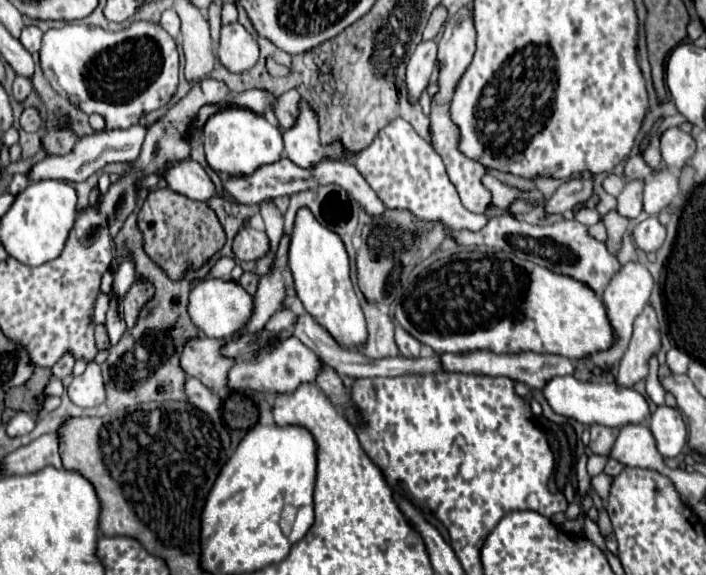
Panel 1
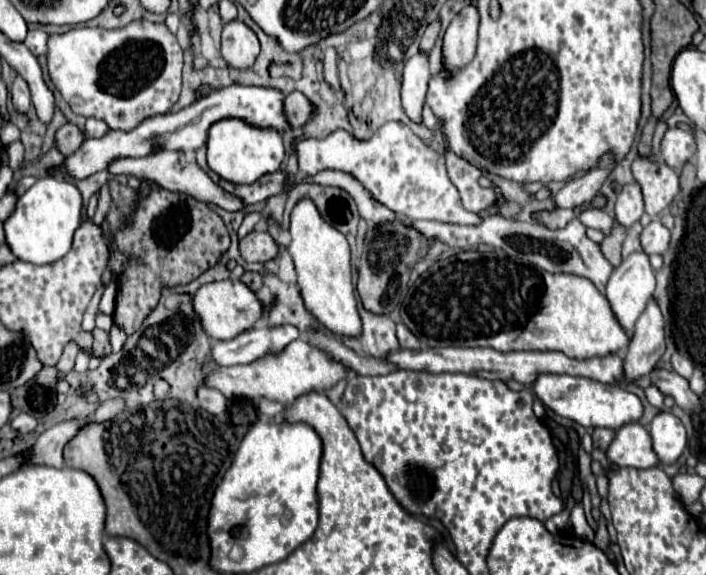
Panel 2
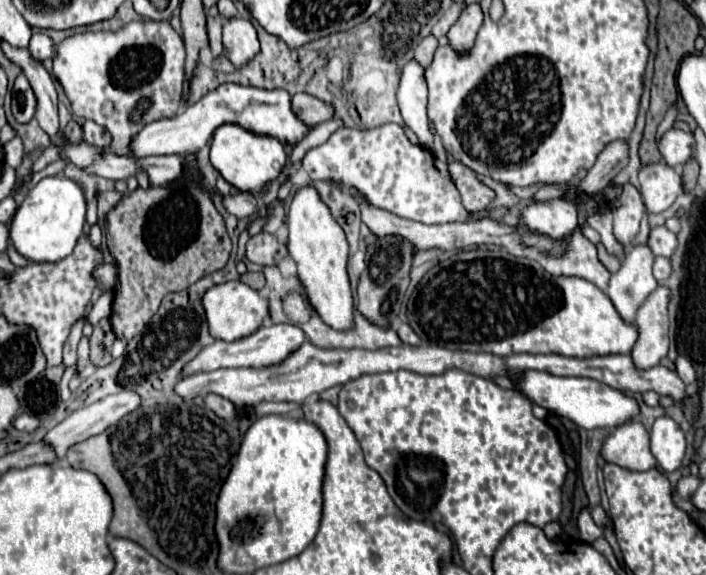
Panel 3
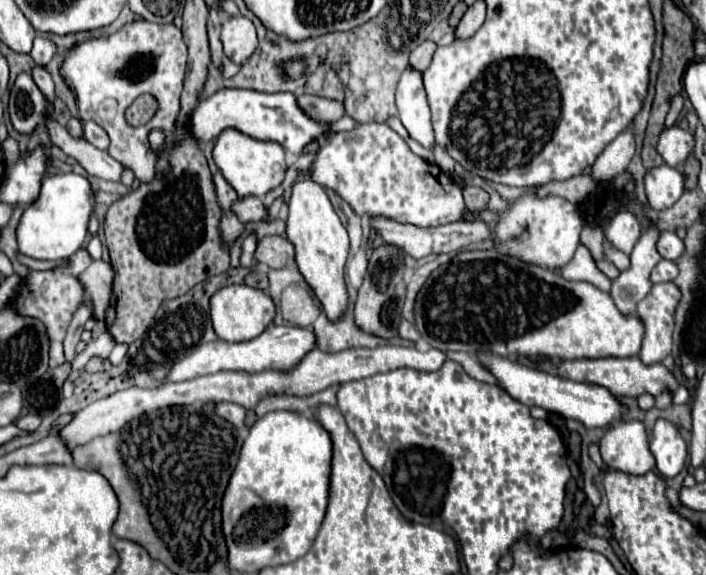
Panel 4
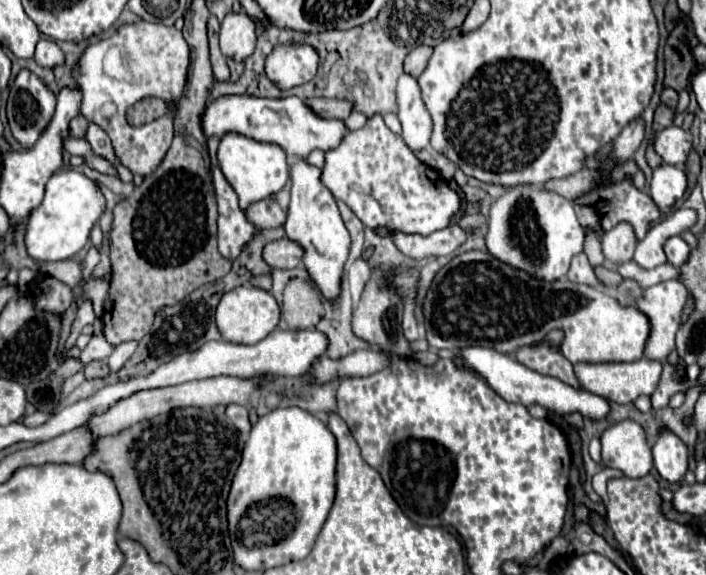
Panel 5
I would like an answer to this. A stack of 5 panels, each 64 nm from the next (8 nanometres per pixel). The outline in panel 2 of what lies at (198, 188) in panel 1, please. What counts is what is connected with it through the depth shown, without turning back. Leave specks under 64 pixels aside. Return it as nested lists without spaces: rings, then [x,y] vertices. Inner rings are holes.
[[[162,150],[158,152],[156,156],[144,156],[144,158],[120,158],[116,162],[112,162],[108,166],[108,170],[118,176],[118,174],[124,174],[124,176],[136,176],[138,180],[152,180],[156,182],[158,186],[166,188],[166,190],[172,190],[172,192],[184,192],[196,200],[202,200],[202,202],[214,202],[218,204],[220,208],[224,210],[240,210],[244,204],[240,198],[236,198],[234,194],[228,194],[224,192],[218,184],[214,184],[210,180],[210,176],[196,164],[196,160],[186,160],[186,154],[184,152],[170,152],[170,150]]]

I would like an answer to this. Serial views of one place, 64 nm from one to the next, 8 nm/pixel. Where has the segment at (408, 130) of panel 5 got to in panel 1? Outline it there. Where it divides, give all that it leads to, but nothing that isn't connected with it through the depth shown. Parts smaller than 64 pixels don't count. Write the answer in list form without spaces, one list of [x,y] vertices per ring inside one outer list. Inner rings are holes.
[[[426,40],[426,42],[420,42],[414,54],[410,56],[410,62],[406,68],[406,88],[408,88],[410,100],[420,98],[422,90],[428,86],[430,74],[436,64],[436,48],[438,46],[434,40]]]

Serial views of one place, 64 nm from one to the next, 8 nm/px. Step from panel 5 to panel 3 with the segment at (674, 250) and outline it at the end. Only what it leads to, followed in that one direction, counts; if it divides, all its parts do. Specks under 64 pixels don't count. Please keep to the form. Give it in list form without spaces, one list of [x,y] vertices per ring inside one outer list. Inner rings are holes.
[[[654,226],[648,234],[648,246],[656,256],[670,258],[676,250],[676,236],[666,226]]]

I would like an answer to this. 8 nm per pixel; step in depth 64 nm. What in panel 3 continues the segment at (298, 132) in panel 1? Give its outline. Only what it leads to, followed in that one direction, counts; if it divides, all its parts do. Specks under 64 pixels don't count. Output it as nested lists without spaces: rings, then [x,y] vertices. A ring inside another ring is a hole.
[[[382,124],[366,132],[338,128],[324,144],[304,154],[302,168],[312,180],[340,180],[344,186],[354,186],[370,204],[408,220],[424,224],[472,220],[450,180],[446,162],[442,168],[430,150],[412,144],[400,124]]]

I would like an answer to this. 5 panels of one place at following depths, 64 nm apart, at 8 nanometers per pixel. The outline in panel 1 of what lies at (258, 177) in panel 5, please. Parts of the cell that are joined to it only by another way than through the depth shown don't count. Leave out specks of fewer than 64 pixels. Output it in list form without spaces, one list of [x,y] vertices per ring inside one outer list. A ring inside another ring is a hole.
[[[226,106],[216,116],[210,116],[202,128],[204,132],[204,152],[212,170],[222,170],[228,174],[252,174],[262,164],[276,162],[284,152],[282,132],[278,126],[270,124],[264,116],[248,112],[248,108]]]

